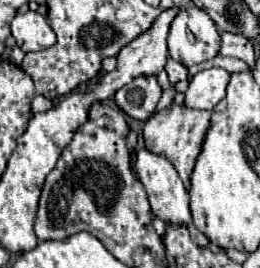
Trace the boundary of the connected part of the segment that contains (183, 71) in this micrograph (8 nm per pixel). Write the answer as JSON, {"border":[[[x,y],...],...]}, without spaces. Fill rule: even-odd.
{"border":[[[169,58],[169,60],[167,60],[165,70],[167,70],[167,74],[169,74],[169,82],[171,82],[171,84],[175,84],[175,82],[179,82],[179,80],[187,80],[187,78],[189,78],[187,68],[185,68],[181,62],[173,60],[173,58]]]}

